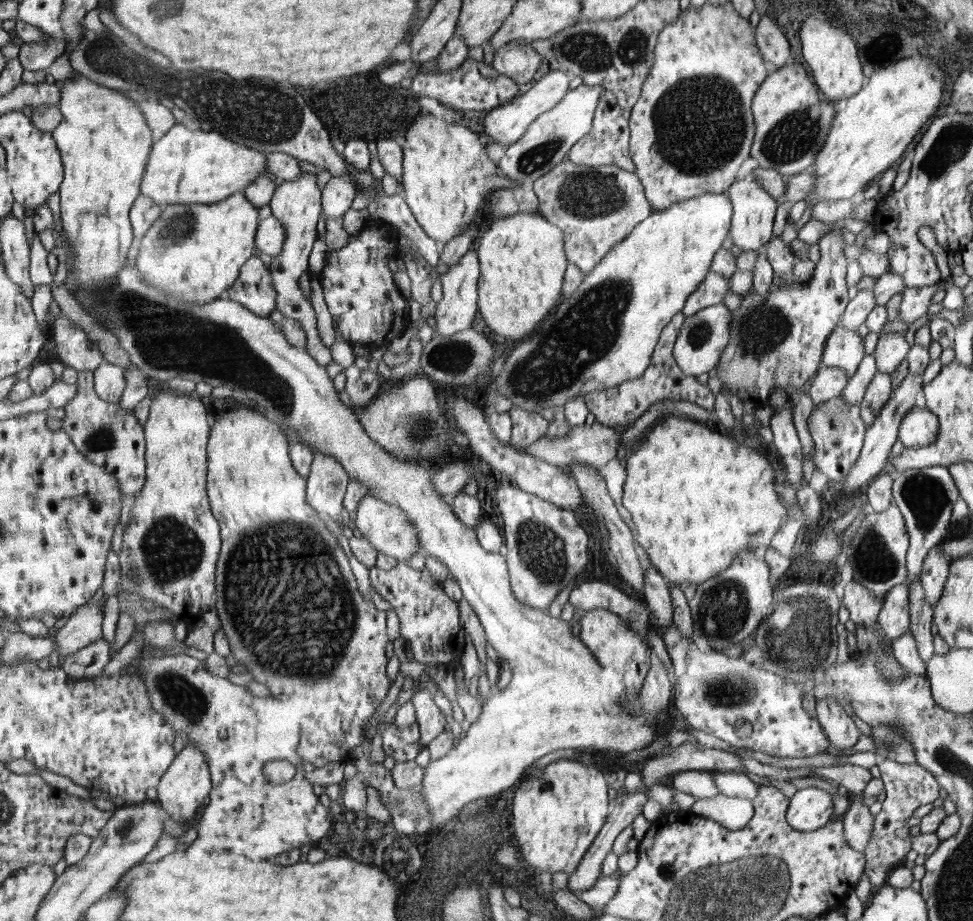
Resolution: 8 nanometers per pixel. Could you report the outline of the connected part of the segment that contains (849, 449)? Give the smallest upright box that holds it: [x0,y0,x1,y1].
[807,395,867,481]

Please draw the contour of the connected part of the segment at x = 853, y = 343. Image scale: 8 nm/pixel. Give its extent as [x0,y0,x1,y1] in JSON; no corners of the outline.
[822,325,865,377]

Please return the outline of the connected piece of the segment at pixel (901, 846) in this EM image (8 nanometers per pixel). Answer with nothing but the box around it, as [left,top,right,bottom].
[864,760,939,892]

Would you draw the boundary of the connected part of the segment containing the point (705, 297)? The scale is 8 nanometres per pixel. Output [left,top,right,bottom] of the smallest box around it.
[681,271,729,318]

